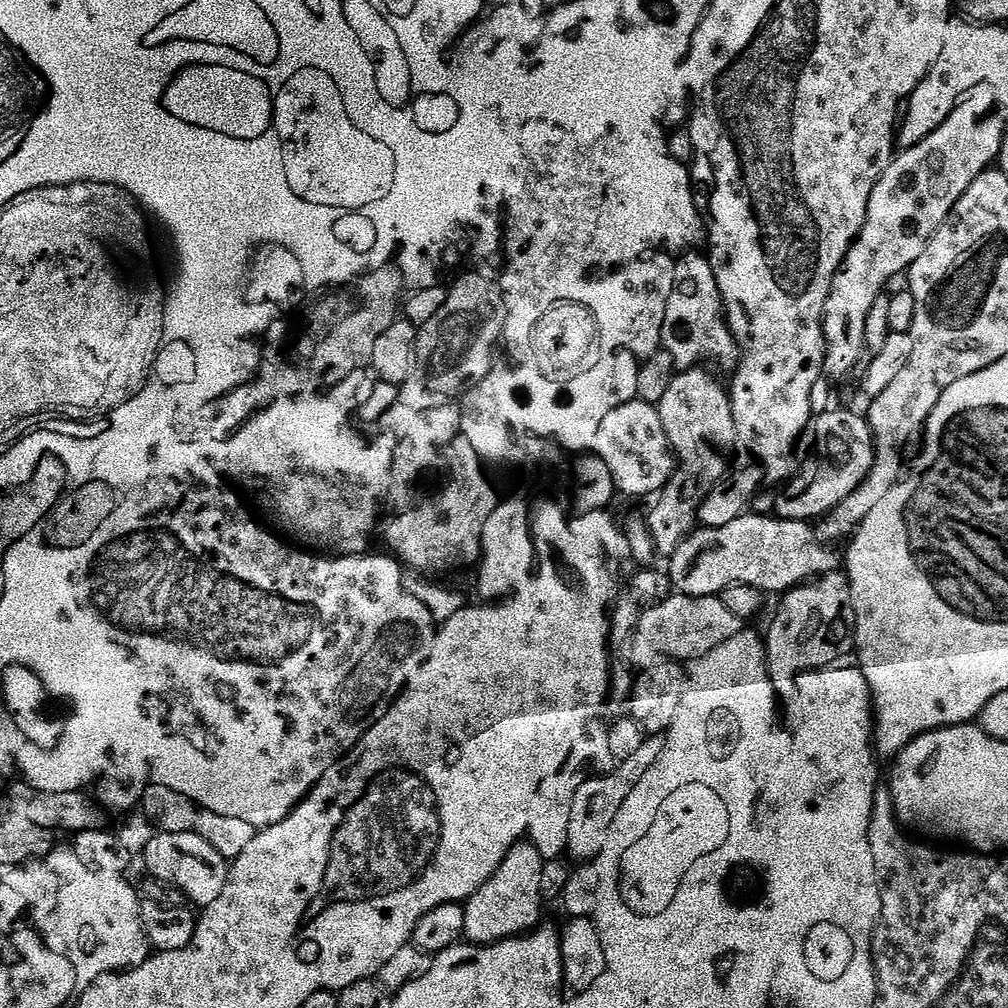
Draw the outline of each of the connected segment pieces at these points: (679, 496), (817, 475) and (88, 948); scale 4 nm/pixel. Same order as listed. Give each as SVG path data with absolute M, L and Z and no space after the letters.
M704 366L677 371L658 402L666 438L680 461L667 486L651 501L652 509L646 513L657 557L671 558L684 539L696 531L702 502L728 475L728 459L738 448L732 397L729 389L720 385L719 378L715 371Z
M847 407L836 408L833 412L817 411L808 421L801 435L799 445L798 467L795 479L790 486L785 487L776 497L775 515L781 520L806 520L816 522L816 519L827 517L839 504L844 502L870 474L876 457L876 441L865 417L854 414Z
M72 850L53 851L52 864L64 872L64 892L60 892L60 904L55 906L55 915L51 915L48 925L42 929L44 945L49 952L56 952L69 959L74 966L76 983L87 986L102 978L107 972L127 972L146 962L150 955L148 936L144 933L142 900L119 875L105 875L92 871L82 864Z

